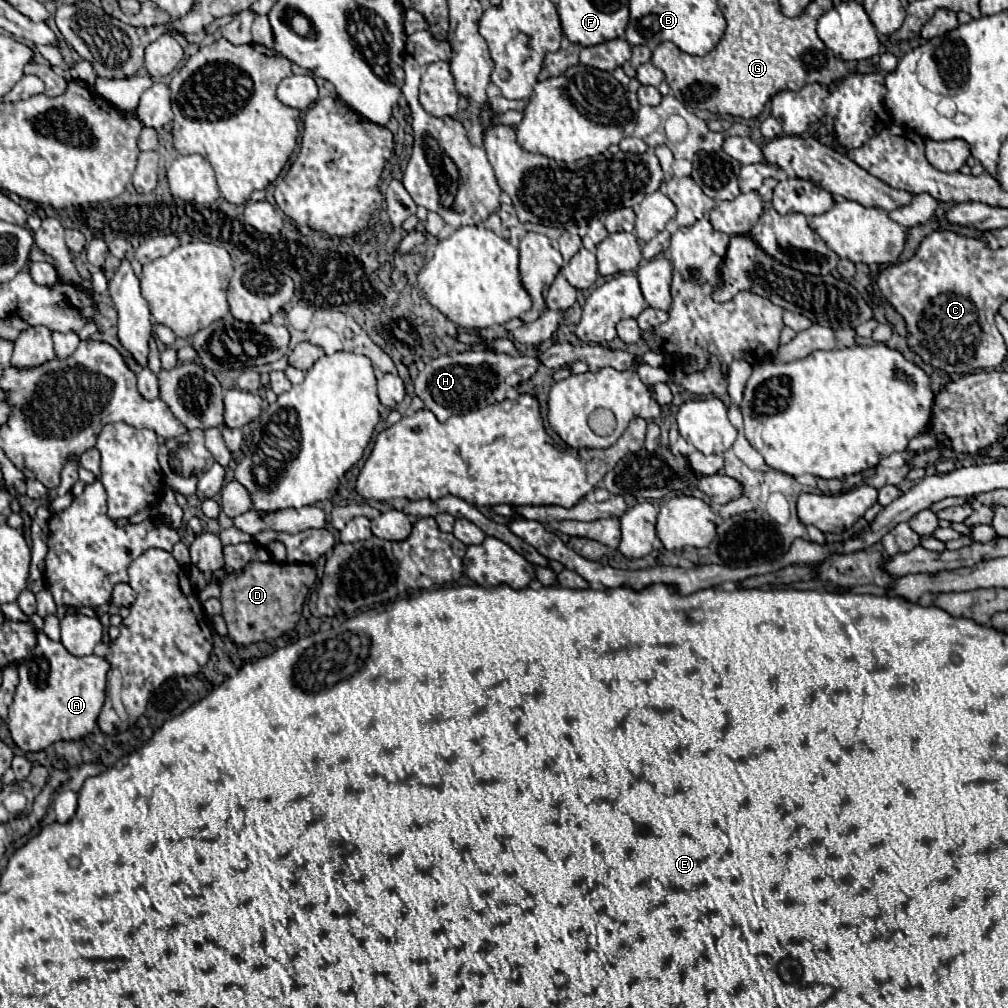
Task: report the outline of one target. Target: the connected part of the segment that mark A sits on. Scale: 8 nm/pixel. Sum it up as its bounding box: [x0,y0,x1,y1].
[8,631,110,751]

